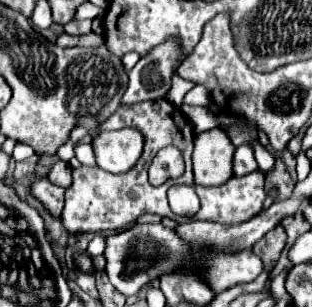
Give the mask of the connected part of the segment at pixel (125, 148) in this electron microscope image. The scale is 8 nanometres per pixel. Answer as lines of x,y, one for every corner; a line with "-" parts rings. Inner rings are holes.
137,129
101,131
91,141
97,165
109,173
129,171
143,151
143,135

